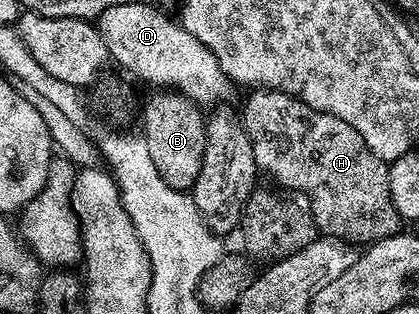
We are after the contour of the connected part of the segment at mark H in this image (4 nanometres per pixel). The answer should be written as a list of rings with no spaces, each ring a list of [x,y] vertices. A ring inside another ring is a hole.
[[[253,88],[252,93],[244,101],[244,117],[242,113],[242,124],[246,135],[252,144],[252,154],[256,160],[256,168],[261,174],[269,173],[273,177],[275,184],[285,191],[295,191],[297,193],[305,193],[312,201],[312,214],[314,215],[314,223],[317,230],[321,234],[330,237],[339,237],[341,241],[349,243],[371,243],[379,241],[382,237],[393,237],[402,229],[402,218],[398,210],[394,207],[392,196],[390,195],[390,175],[388,174],[389,162],[378,159],[378,155],[374,155],[374,151],[370,151],[370,147],[366,147],[366,143],[362,139],[362,135],[358,135],[358,131],[354,131],[354,127],[350,127],[350,123],[342,123],[342,119],[338,119],[329,113],[318,111],[314,107],[310,107],[306,103],[302,103],[296,97],[290,96],[289,93],[279,93],[276,89],[257,89]]]

